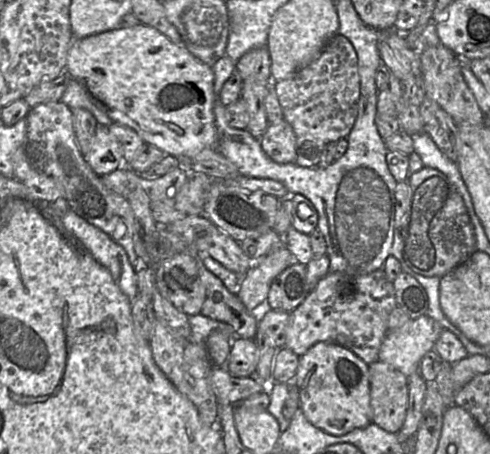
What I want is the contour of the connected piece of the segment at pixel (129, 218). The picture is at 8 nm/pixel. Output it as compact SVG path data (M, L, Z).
M48 102L31 108L26 119L24 147L33 168L55 181L70 210L124 248L137 276L139 295L153 303L156 269L153 269L145 251L141 227L127 199L106 187L101 177L85 161L76 141L71 109L62 102Z

